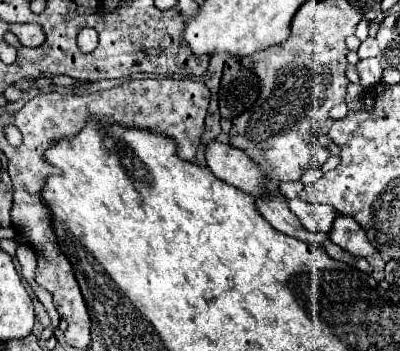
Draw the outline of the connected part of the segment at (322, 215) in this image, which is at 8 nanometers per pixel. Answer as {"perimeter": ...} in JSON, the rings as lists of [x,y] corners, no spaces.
{"perimeter":[[[298,197],[290,199],[290,211],[302,221],[302,225],[312,233],[328,233],[332,227],[332,221],[336,217],[336,211],[330,205],[312,205],[304,203]]]}

